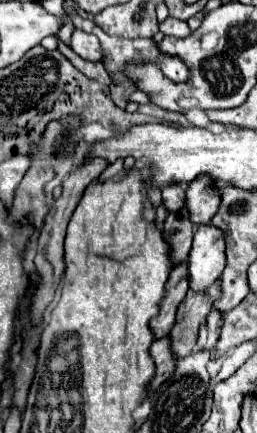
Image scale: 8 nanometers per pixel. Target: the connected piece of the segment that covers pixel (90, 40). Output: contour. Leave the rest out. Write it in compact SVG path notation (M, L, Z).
M74 28L72 38L70 38L70 48L82 56L84 60L92 60L92 62L100 62L102 60L102 50L100 50L100 42L96 36Z

